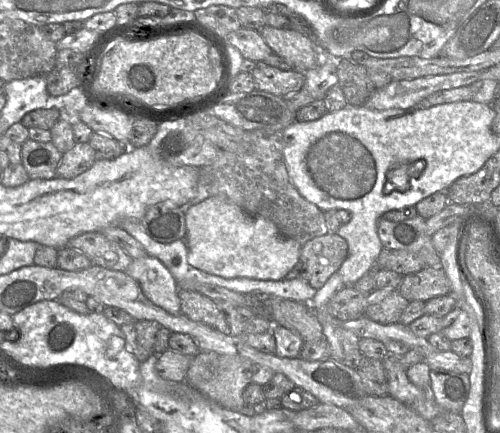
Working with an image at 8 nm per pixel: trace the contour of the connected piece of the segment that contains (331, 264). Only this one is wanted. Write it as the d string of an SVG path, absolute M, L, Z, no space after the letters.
M327 233L302 246L300 263L307 272L307 281L315 290L320 289L345 261L348 244L338 233Z

